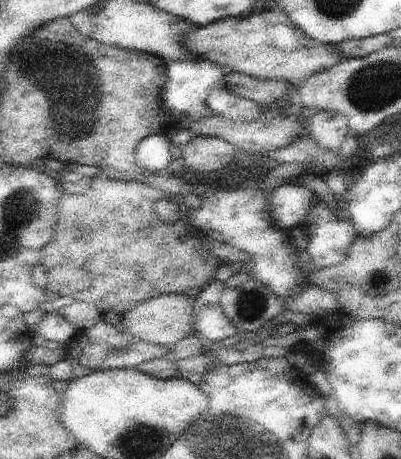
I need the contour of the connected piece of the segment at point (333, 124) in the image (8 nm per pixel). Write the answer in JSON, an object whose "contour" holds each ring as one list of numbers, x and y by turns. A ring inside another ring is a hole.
{"contour":[[319,111,310,118,309,133,320,147,334,151,340,149,346,136,350,135,346,117,336,111]]}

